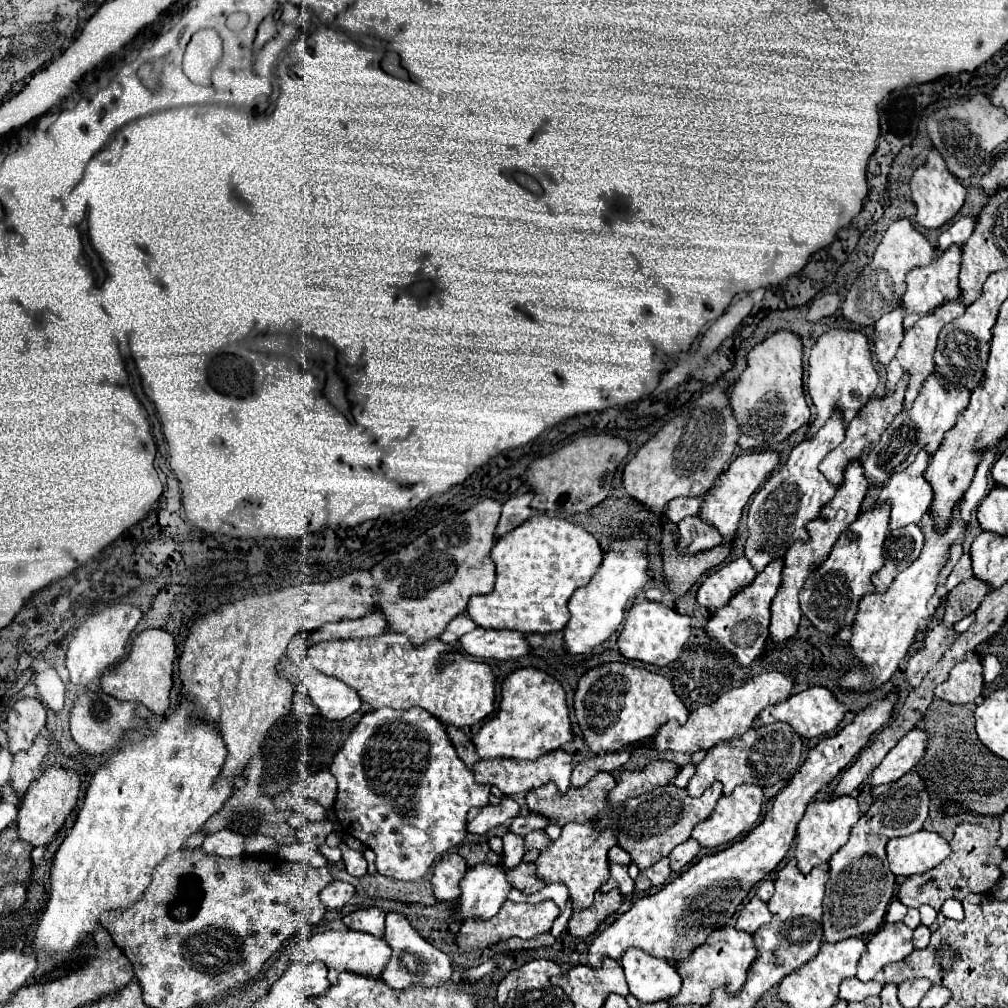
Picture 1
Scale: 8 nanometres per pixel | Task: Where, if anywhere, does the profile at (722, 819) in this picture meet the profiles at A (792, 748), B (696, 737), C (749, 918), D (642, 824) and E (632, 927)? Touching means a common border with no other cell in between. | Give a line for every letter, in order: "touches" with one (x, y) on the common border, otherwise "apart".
A: touches (744, 783)
B: apart
C: apart
D: touches (706, 817)
E: touches (751, 828)

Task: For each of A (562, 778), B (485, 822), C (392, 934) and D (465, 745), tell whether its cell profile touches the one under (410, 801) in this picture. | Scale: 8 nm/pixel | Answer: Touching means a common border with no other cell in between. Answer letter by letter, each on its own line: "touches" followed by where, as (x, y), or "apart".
A: touches (475, 780)
B: touches (468, 813)
C: apart
D: touches (454, 747)

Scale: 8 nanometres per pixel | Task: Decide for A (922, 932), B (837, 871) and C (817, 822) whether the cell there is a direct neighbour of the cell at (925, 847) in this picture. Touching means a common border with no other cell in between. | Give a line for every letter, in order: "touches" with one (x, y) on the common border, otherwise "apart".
A: apart
B: touches (886, 845)
C: apart

